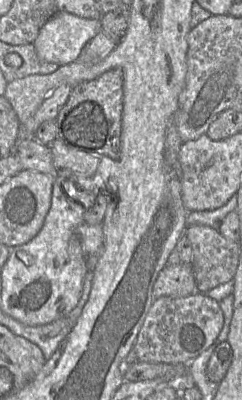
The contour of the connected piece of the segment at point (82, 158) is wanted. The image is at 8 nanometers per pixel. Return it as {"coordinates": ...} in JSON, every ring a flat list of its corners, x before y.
{"coordinates":[[56,138,48,147,57,170,65,169,86,177,96,175,99,165,99,159,96,156,70,148,59,138]]}

